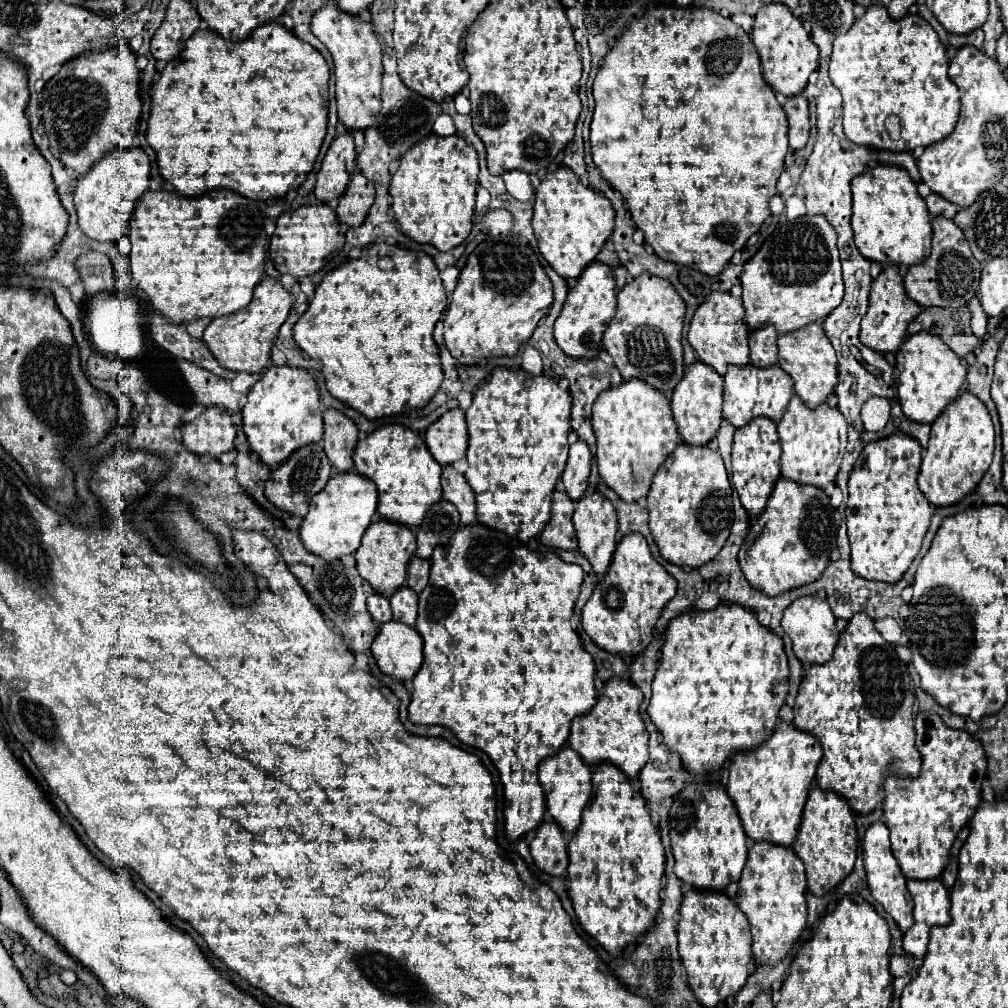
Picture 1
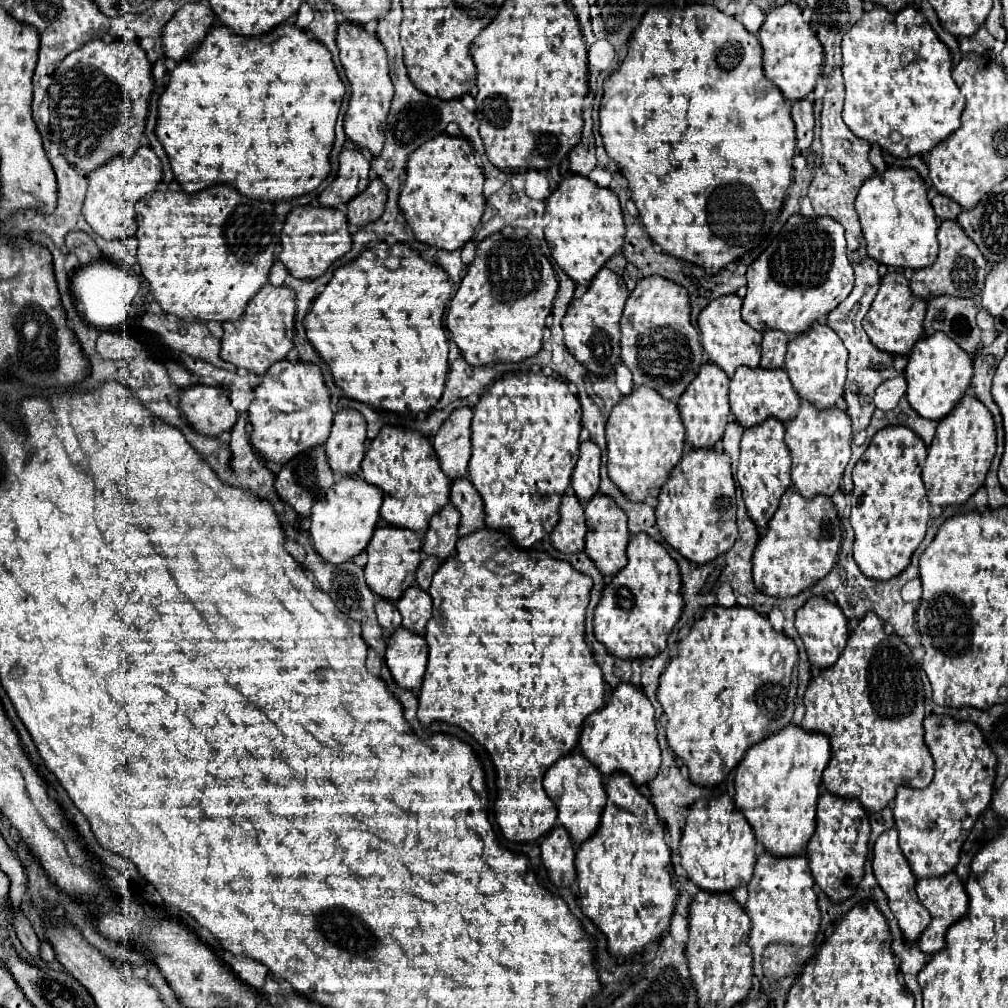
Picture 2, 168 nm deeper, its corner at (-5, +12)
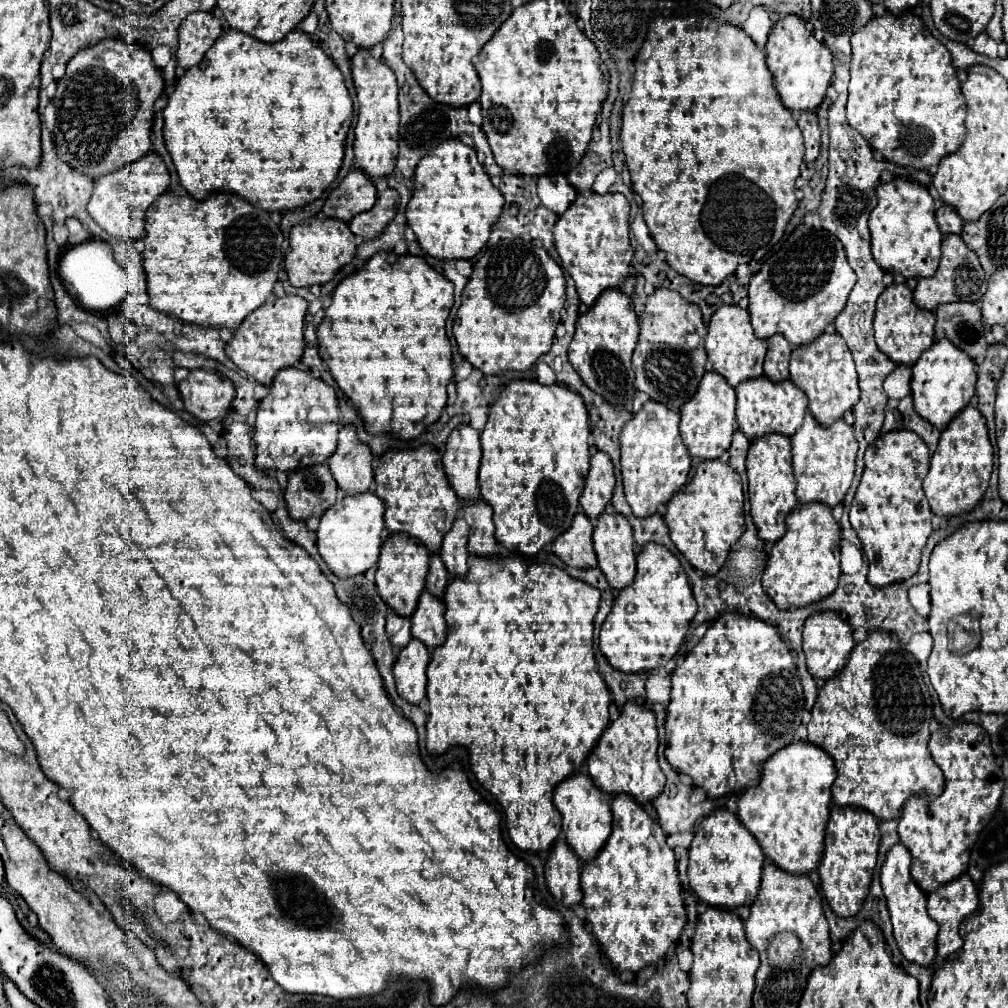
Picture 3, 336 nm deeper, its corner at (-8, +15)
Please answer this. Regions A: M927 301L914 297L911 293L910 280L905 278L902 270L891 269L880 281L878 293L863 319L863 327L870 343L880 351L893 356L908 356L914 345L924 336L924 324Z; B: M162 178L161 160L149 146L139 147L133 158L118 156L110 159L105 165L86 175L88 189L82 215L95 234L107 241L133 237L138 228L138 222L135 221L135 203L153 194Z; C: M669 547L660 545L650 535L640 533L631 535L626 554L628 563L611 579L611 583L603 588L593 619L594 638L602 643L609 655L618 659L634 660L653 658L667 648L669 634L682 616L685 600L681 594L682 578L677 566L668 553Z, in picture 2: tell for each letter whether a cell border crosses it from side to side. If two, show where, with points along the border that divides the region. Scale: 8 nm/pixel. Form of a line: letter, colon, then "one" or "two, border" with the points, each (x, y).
A: one
B: one
C: one

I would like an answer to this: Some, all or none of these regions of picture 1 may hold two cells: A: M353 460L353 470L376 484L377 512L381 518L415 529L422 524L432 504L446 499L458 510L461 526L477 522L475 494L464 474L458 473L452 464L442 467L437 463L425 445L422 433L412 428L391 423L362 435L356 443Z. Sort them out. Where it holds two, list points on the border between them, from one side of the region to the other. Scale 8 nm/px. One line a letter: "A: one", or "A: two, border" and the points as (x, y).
A: two, border (443, 467), (440, 476), (443, 498)

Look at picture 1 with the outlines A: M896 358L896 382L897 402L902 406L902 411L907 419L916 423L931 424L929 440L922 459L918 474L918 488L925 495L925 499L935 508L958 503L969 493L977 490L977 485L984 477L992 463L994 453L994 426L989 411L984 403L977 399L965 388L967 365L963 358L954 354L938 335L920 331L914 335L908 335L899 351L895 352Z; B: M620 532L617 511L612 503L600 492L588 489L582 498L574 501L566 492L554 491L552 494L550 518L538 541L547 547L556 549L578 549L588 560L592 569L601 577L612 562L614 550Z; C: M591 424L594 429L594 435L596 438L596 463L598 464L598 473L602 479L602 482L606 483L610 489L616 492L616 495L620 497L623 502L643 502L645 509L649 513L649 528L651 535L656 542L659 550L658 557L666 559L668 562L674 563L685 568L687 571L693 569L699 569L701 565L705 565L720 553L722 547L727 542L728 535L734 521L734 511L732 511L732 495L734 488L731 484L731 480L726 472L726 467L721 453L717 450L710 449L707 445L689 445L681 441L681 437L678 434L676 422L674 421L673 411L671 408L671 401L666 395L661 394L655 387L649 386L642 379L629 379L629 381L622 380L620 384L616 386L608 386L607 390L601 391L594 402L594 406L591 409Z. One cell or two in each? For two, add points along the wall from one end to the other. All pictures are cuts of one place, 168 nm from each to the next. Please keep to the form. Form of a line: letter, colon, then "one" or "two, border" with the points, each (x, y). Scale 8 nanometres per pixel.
A: two, border (964, 387), (946, 406), (931, 424)
B: two, border (575, 501), (571, 523), (575, 530), (577, 548)
C: two, border (680, 440), (653, 475), (643, 501)

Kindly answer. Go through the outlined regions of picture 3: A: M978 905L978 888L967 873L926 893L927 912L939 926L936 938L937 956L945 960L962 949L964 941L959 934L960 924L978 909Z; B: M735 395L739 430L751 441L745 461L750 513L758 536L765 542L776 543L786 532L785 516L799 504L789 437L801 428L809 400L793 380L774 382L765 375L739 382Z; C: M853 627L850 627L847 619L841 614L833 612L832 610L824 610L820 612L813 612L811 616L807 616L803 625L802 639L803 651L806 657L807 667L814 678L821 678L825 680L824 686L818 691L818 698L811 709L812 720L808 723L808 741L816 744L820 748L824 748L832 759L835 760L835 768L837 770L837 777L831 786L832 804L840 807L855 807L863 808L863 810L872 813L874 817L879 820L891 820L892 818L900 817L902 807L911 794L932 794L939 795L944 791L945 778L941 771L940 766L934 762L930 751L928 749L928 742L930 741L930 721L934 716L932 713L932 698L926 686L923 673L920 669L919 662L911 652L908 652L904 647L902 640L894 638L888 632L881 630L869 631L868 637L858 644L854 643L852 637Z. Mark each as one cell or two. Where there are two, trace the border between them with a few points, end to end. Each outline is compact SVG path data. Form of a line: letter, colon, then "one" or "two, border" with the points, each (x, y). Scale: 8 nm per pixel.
A: one
B: two, border (788, 437), (783, 433), (772, 432), (751, 441)
C: two, border (855, 644), (850, 650), (845, 666), (835, 675), (825, 680)

